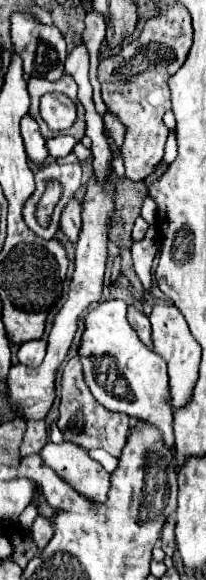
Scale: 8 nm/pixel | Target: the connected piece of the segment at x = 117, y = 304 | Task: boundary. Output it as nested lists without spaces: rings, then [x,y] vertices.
[[[105,301],[87,313],[85,333],[79,347],[85,381],[91,387],[93,397],[105,409],[127,413],[129,417],[157,425],[163,431],[165,445],[173,447],[173,413],[169,407],[167,365],[157,353],[139,341],[125,315],[125,301]]]

